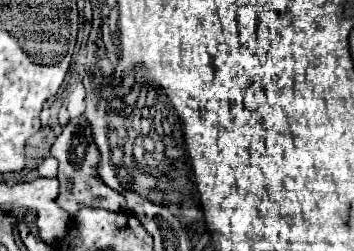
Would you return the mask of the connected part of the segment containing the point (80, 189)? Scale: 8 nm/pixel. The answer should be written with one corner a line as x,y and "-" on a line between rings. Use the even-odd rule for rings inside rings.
81,116
81,124
67,124
61,134
55,138
55,144
51,148
51,156
55,156
59,160
59,176
63,182
73,178
73,188
67,190
67,186
61,186
61,198
57,198
57,204
69,214
75,216
81,208
105,208
111,212
125,212
127,204
125,198
121,194
117,194
115,190
109,190
109,186
101,184
101,180
93,174
95,166
97,166
97,146
93,144
91,138
91,128
85,120
85,116

